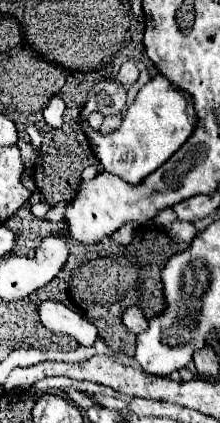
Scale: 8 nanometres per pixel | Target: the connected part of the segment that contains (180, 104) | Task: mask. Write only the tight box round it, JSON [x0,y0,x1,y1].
[83,75,193,185]

